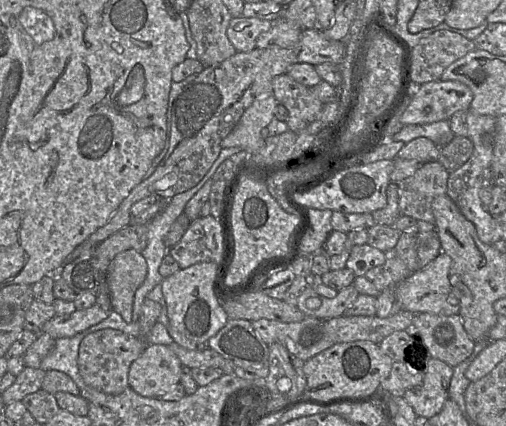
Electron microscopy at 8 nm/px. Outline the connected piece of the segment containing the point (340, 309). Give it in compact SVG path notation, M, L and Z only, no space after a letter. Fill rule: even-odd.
M310 283L299 296L297 307L304 313L305 317L329 320L342 316L358 296L359 293L353 284L340 290L334 298L328 298L319 295Z

